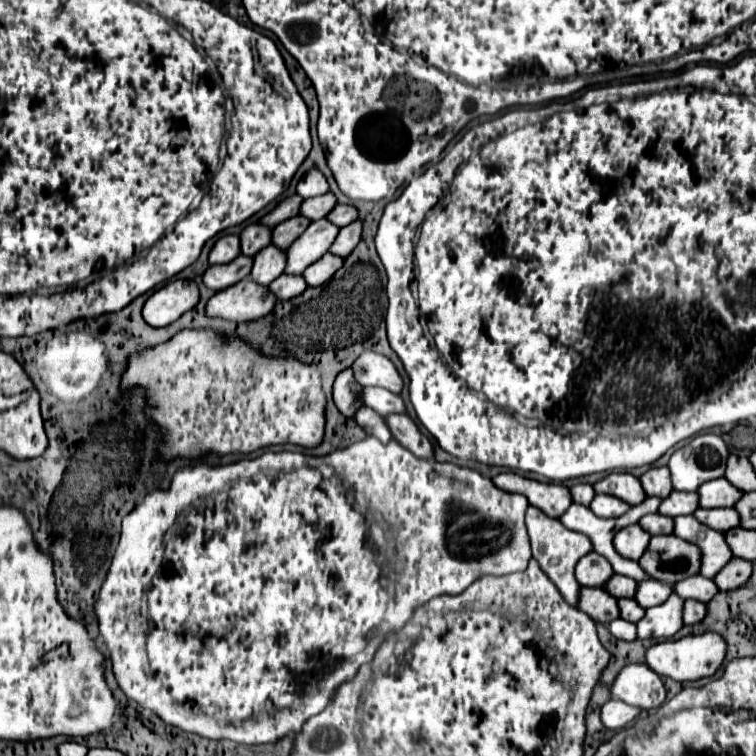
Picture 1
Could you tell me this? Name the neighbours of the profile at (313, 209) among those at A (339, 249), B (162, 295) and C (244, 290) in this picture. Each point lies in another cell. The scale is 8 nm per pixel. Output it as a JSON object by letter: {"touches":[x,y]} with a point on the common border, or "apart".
{"A":"apart","B":"apart","C":"apart"}

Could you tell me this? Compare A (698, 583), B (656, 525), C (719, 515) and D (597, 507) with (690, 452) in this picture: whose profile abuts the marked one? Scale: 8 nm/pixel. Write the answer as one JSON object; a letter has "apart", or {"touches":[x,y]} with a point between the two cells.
{"A":"apart","B":"apart","C":"apart","D":"apart"}

